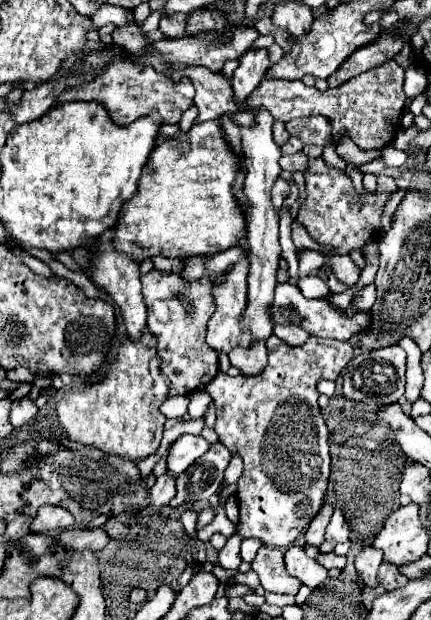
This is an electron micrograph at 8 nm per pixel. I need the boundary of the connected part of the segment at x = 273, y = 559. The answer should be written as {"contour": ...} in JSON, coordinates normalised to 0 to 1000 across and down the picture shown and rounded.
{"contour":[[[608,879],[603,895],[585,905],[585,918],[599,924],[608,947],[622,956],[673,956],[687,960],[696,950],[696,934],[668,927],[659,915],[659,895],[640,882]]]}

